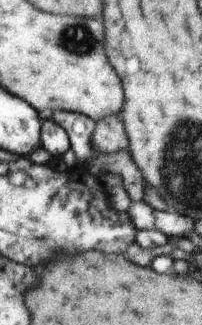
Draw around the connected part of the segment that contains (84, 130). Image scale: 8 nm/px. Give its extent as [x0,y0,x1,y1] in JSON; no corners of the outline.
[46,110,95,166]

